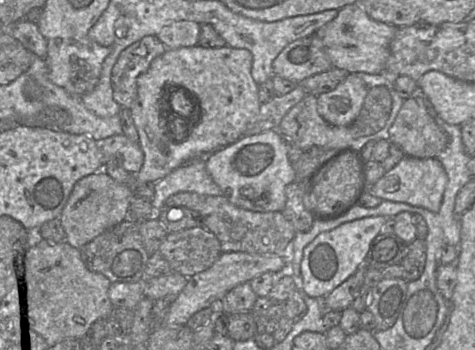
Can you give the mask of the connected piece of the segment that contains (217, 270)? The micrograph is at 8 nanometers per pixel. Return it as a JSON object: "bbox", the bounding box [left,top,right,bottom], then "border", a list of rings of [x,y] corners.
{"bbox":[165,252,286,326],"border":[[[223,252],[211,267],[192,277],[188,277],[185,288],[176,297],[169,309],[165,326],[187,325],[188,320],[196,312],[213,303],[221,302],[223,297],[236,286],[250,282],[253,278],[265,272],[283,273],[286,271],[286,268],[286,258],[279,254]]]}

